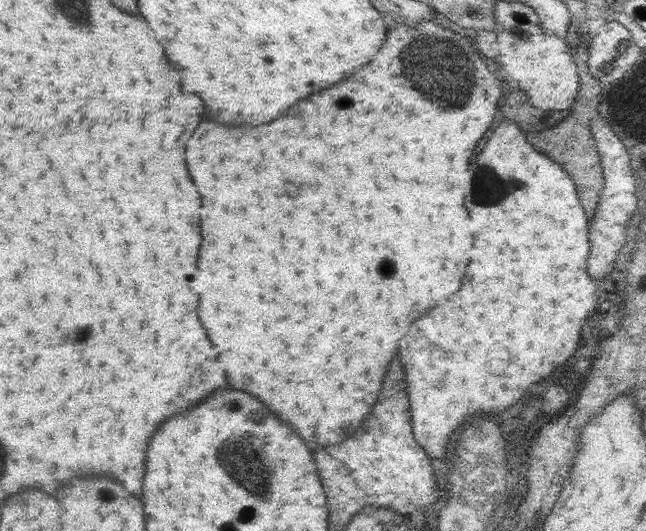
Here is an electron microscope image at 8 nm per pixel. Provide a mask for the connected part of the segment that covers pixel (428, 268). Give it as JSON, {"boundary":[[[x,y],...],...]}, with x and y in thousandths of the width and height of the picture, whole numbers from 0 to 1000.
{"boundary":[[[650,40],[647,47],[641,49],[613,47],[601,41],[598,66],[598,79],[591,83],[588,98],[576,109],[576,117],[551,128],[545,136],[545,143],[529,151],[529,158],[517,158],[514,166],[505,166],[502,173],[492,173],[492,177],[483,177],[483,181],[464,188],[461,207],[458,207],[458,200],[452,200],[443,215],[437,215],[433,222],[418,230],[412,241],[409,237],[396,237],[396,241],[390,241],[390,237],[375,237],[375,241],[341,237],[341,249],[347,249],[347,282],[341,282],[344,354],[337,362],[337,392],[328,384],[331,377],[316,377],[316,369],[313,369],[313,418],[307,418],[310,444],[313,444],[313,452],[307,452],[307,501],[310,501],[307,505],[307,527],[310,527],[307,588],[313,588],[313,625],[319,625],[319,633],[331,644],[331,655],[337,659],[337,674],[347,689],[347,701],[353,708],[356,727],[368,731],[375,738],[387,738],[387,742],[399,746],[421,776],[427,776],[427,783],[437,795],[446,795],[467,821],[467,831],[483,849],[489,842],[526,836],[526,832],[548,823],[548,815],[556,810],[560,791],[573,780],[573,768],[579,765],[582,746],[588,742],[588,727],[591,727],[591,716],[598,708],[598,693],[582,697],[585,685],[579,685],[579,670],[573,663],[573,652],[576,648],[616,648],[616,640],[619,640],[616,610],[610,606],[607,588],[604,588],[607,539],[659,539],[659,588],[675,576],[675,565],[678,565],[678,557],[684,557],[684,550],[703,550],[703,542],[715,542],[715,512],[721,512],[721,478],[724,478],[728,441],[724,441],[724,403],[721,403],[721,388],[718,388],[718,358],[715,358],[712,335],[728,313],[728,294],[734,290],[734,279],[740,275],[743,256],[749,256],[749,245],[765,226],[765,211],[768,211],[768,203],[772,200],[771,192],[779,177],[774,162],[779,143],[768,143],[759,134],[760,119],[749,109],[737,87],[728,81],[721,70],[704,64],[700,56],[684,53],[673,40],[659,40],[659,43]]]}

